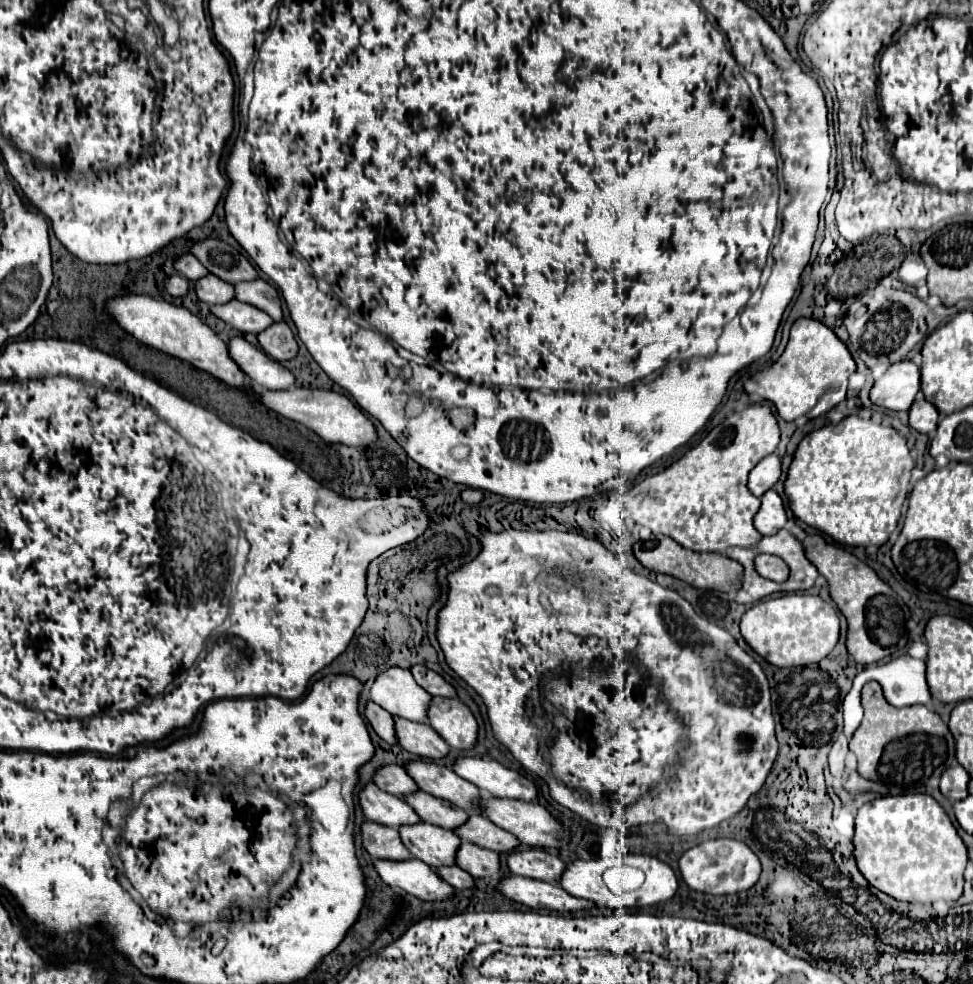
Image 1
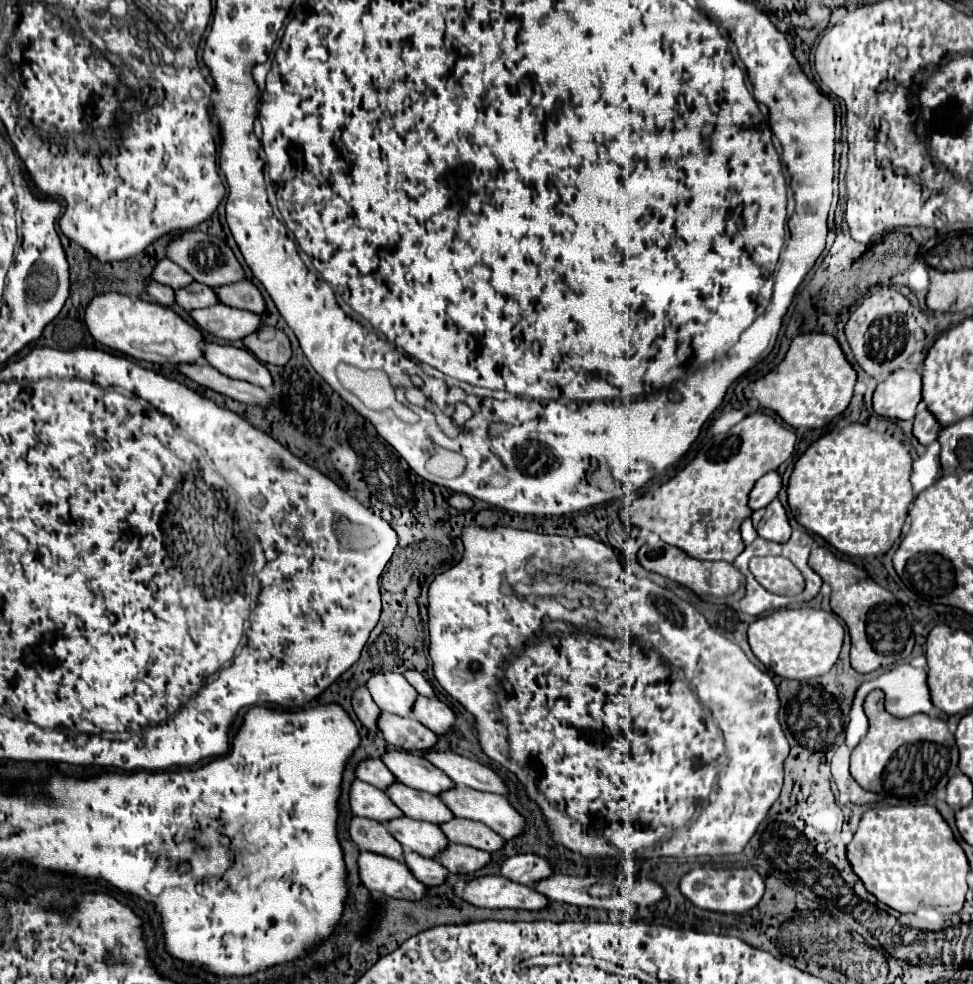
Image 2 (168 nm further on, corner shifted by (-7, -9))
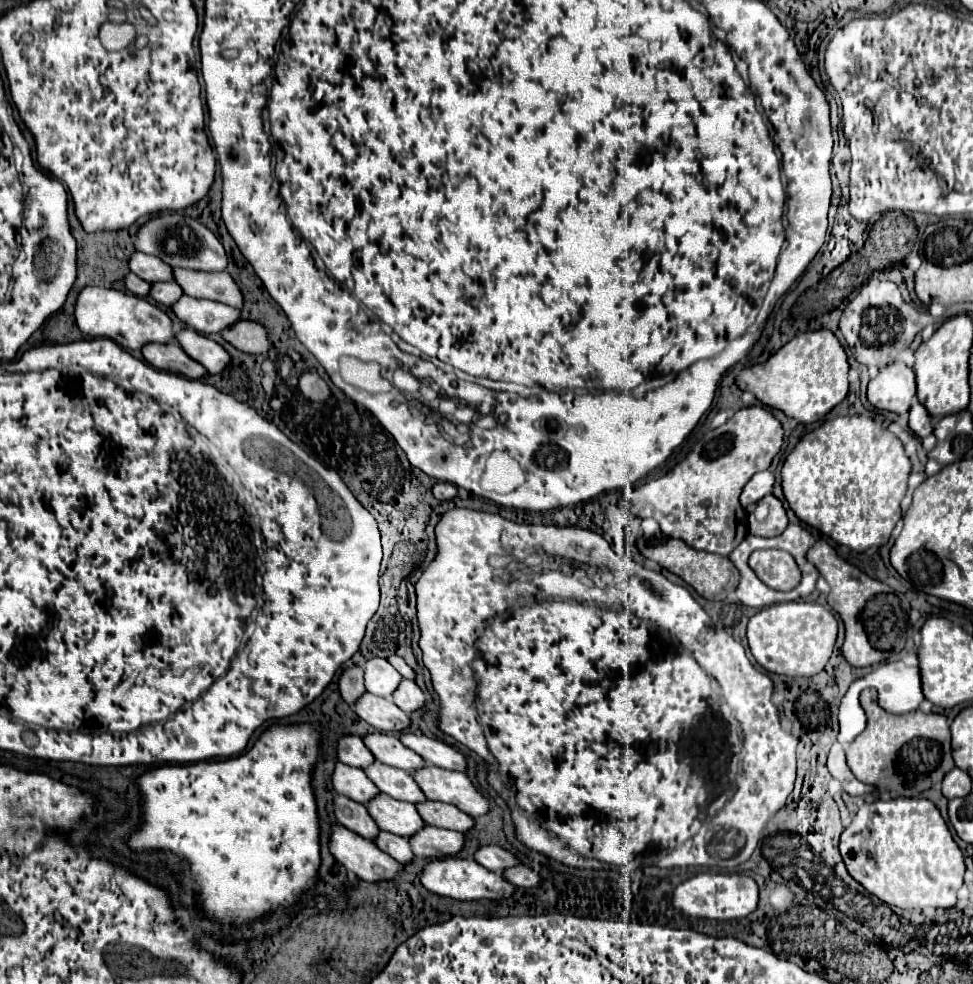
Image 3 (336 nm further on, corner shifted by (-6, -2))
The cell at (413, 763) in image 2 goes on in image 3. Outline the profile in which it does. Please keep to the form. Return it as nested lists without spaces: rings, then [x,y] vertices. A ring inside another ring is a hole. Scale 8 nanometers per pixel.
[[[371,733],[363,737],[367,749],[377,757],[377,761],[403,769],[407,773],[415,773],[425,767],[423,757],[419,757],[415,751],[405,747],[397,735],[385,735],[385,733]]]

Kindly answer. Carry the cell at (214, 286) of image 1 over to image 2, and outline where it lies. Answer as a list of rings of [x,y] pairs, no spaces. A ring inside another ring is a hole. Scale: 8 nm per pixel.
[[[192,282],[192,284],[176,290],[176,304],[182,306],[186,312],[190,312],[196,308],[208,308],[218,302],[216,302],[216,294],[210,286],[204,286],[200,282]]]

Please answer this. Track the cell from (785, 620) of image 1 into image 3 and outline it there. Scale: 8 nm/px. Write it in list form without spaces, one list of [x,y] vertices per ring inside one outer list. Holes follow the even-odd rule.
[[[777,603],[761,609],[749,619],[747,639],[753,657],[767,671],[787,677],[809,677],[819,673],[833,653],[837,619],[829,608],[821,607],[819,603]]]

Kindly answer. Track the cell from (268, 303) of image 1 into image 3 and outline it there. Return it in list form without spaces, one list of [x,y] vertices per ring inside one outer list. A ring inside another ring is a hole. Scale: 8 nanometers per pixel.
[[[175,269],[175,281],[183,287],[183,291],[197,299],[211,299],[231,307],[243,307],[243,293],[235,279],[223,273],[195,273],[189,269]]]

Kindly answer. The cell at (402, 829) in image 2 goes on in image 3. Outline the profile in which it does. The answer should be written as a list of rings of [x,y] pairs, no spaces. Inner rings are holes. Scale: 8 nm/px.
[[[383,793],[369,803],[369,813],[381,831],[389,831],[399,837],[413,837],[425,827],[415,805],[397,801]]]

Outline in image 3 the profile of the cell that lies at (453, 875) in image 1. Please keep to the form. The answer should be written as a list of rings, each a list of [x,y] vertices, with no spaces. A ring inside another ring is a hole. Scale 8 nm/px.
[[[381,831],[375,843],[377,843],[379,849],[383,849],[385,853],[389,853],[393,859],[397,859],[403,865],[409,865],[415,859],[415,853],[413,853],[413,849],[411,849],[411,845],[409,845],[409,841],[405,837]]]

